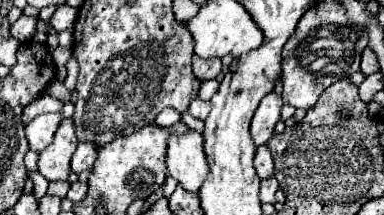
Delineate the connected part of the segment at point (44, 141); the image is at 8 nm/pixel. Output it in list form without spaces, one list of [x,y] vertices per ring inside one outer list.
[[[45,113],[45,115],[39,115],[35,117],[27,127],[27,141],[29,141],[29,149],[31,151],[37,151],[37,153],[43,153],[43,149],[51,143],[55,131],[57,131],[57,125],[63,117],[59,113]]]

